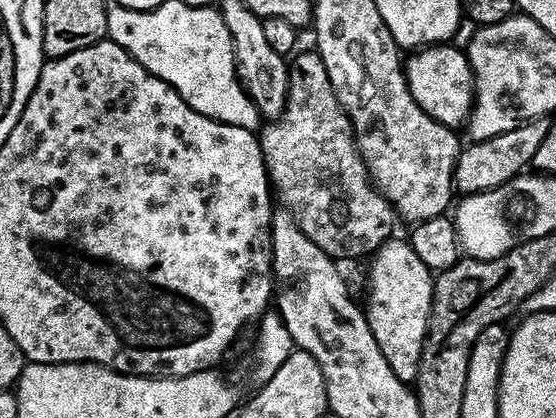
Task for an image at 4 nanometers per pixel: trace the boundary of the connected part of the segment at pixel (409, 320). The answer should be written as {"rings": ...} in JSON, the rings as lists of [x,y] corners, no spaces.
{"rings":[[[404,238],[388,240],[378,251],[372,253],[370,263],[372,265],[368,268],[366,315],[370,330],[374,334],[374,342],[378,342],[378,350],[382,350],[382,358],[390,362],[390,370],[394,370],[394,374],[398,374],[400,380],[415,381],[422,358],[422,346],[428,333],[428,319],[432,317],[434,272],[422,262],[422,259],[412,249],[412,245]]]}

